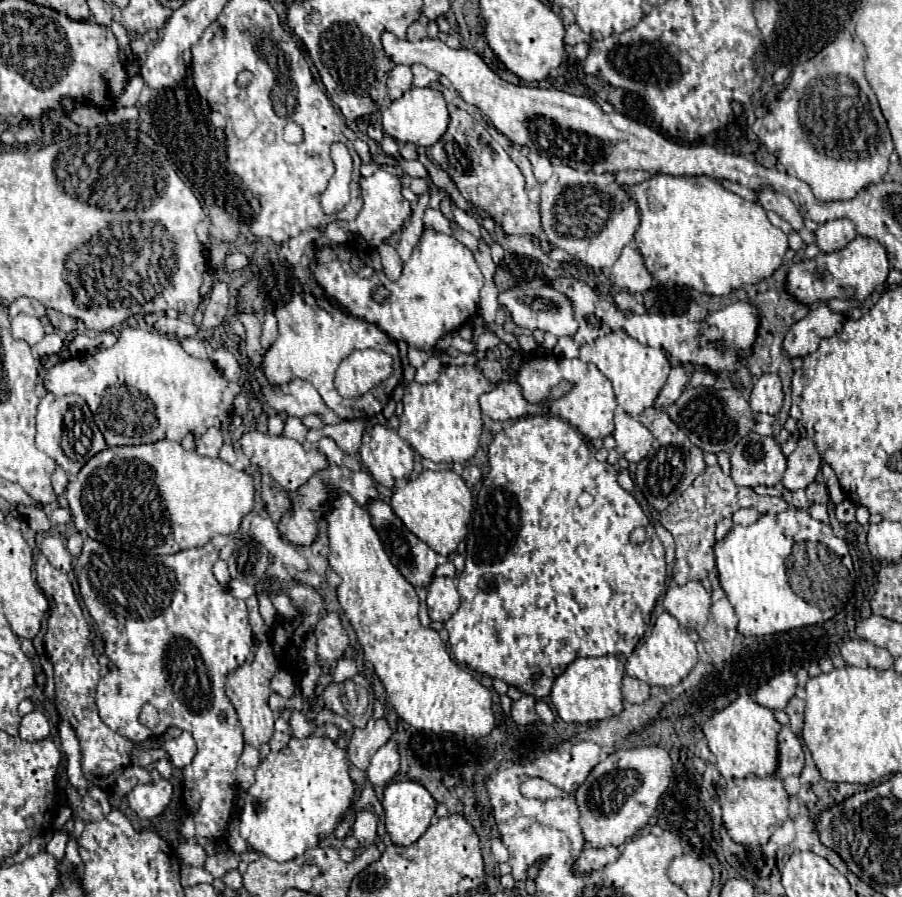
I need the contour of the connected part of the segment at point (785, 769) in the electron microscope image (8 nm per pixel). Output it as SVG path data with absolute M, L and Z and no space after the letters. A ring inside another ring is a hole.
M786 724L778 734L778 750L780 750L780 764L776 770L776 778L786 778L792 774L800 774L804 768L804 750L802 740L792 732Z

